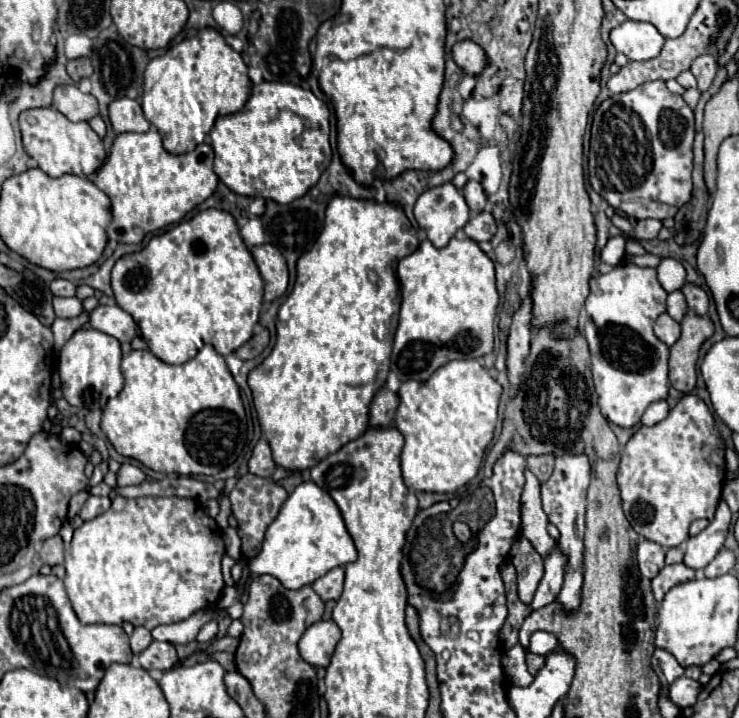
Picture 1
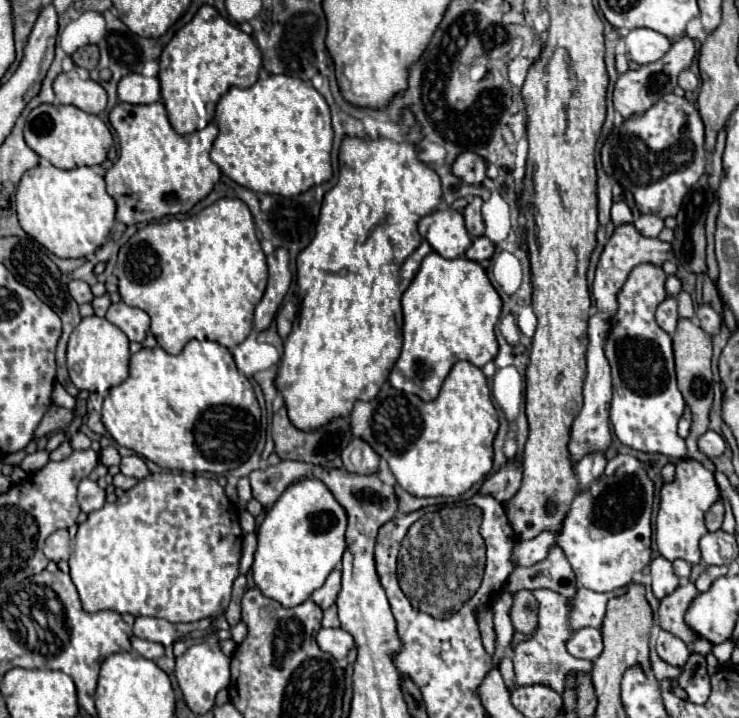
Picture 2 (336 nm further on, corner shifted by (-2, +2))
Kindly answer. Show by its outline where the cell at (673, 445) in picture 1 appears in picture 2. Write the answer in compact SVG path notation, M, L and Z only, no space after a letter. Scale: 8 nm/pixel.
M683 460L677 464L677 478L673 484L663 486L661 490L661 508L657 514L657 548L663 558L669 562L681 558L689 564L697 564L701 560L699 540L707 534L703 516L711 504L719 500L719 488L715 482L715 474L707 470L697 460Z

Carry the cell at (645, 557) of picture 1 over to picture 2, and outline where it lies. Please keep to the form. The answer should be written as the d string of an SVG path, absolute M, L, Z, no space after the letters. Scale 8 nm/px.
M663 556L655 558L651 562L651 578L653 578L653 596L657 600L663 600L669 592L673 592L679 586L679 578L673 574L671 562Z

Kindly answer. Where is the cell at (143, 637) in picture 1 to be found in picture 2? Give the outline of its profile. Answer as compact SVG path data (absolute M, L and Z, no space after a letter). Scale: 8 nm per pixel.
M137 616L135 624L133 624L133 634L137 638L159 642L163 646L173 646L173 642L177 642L179 638L191 634L193 630L208 630L212 622L211 618L205 618L194 623L173 624L173 622L167 622L167 620L161 620L161 618Z

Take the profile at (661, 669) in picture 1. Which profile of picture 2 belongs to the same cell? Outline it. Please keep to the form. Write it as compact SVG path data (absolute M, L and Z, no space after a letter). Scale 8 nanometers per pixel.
M659 630L655 648L657 648L659 658L665 660L671 666L685 666L687 658L691 656L687 644L681 638L677 638L677 636L673 636L671 632L665 632L665 630Z

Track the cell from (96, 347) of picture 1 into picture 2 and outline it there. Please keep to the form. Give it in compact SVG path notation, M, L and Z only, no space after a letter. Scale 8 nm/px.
M87 316L71 332L69 346L67 346L67 368L69 368L71 382L79 390L99 392L101 396L107 396L109 388L121 384L127 378L129 358L131 358L131 352L129 352L127 336L105 318Z

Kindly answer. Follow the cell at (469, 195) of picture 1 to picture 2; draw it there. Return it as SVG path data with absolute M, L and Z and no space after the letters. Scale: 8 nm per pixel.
M479 196L471 198L467 208L463 210L463 216L465 216L465 226L467 226L467 232L471 238L477 238L485 232L485 224L483 224L483 218L481 218L481 204L483 200Z

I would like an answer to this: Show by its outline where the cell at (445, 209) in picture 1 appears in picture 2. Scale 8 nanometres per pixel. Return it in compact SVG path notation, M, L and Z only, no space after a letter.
M451 208L423 216L419 222L419 234L427 238L431 248L443 258L459 258L471 244L461 212Z

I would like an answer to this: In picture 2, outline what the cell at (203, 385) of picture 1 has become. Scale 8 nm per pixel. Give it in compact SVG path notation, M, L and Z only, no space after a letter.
M191 340L187 342L187 346L183 348L181 354L177 356L171 356L167 354L161 346L157 348L143 348L139 350L137 354L131 356L131 364L129 364L129 378L117 386L111 388L109 396L105 398L103 402L103 424L107 428L107 432L113 436L113 440L119 444L119 446L125 446L125 448L131 448L135 454L155 462L157 466L161 468L169 468L169 470L183 470L183 472L213 472L213 474L223 474L227 470L233 470L237 466L241 466L243 462L249 460L255 444L257 444L257 430L259 430L259 418L261 418L261 408L259 408L259 402L255 398L255 392L253 392L253 386L251 382L237 372L237 366L233 364L233 356L231 352L217 344L217 342L211 342L211 340Z

